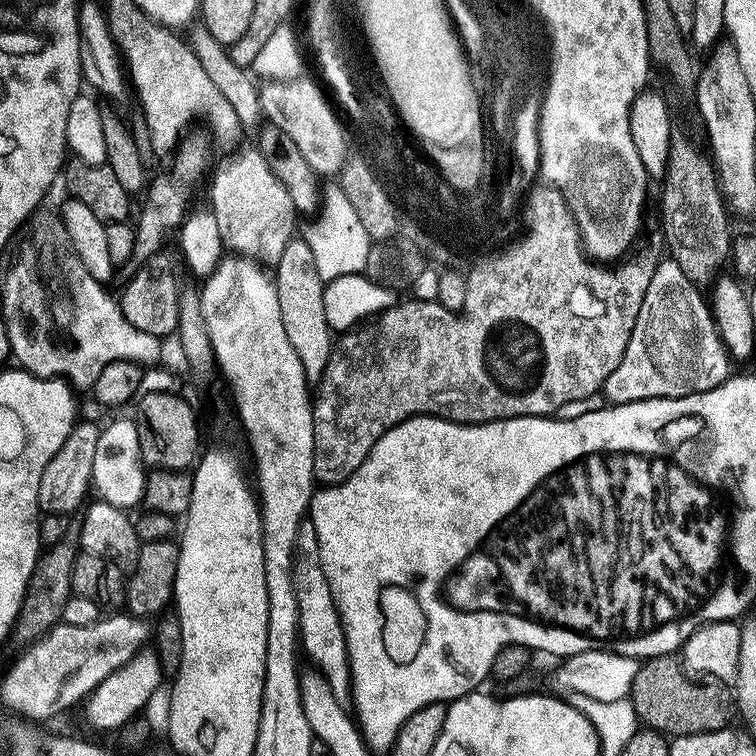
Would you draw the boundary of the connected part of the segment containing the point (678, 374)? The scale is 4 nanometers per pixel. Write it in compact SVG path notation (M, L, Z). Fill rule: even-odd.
M670 258L657 263L656 273L650 282L650 290L644 292L642 310L638 314L638 322L634 326L634 334L630 338L630 346L626 346L626 358L622 358L622 366L610 374L604 383L603 397L609 405L637 404L643 400L677 400L683 396L701 396L704 392L712 392L722 386L733 375L734 361L724 343L720 341L720 332L712 318L709 301L701 289L686 274L682 274L682 266L675 264Z

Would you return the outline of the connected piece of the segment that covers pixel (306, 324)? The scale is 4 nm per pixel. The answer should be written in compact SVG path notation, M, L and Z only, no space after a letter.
M294 238L289 242L286 254L282 254L282 258L274 266L274 279L278 290L278 302L282 306L282 322L286 322L286 334L306 370L309 385L319 385L332 357L334 333L330 322L326 322L326 281L318 274L314 250L310 250L307 239Z

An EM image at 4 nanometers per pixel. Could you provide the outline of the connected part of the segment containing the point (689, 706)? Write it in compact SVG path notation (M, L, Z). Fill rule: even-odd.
M679 655L659 656L641 663L640 672L634 679L630 699L636 711L637 721L645 729L663 733L668 738L723 732L733 727L732 719L737 719L738 716L733 689L727 683L712 677L710 674L699 673L698 670L688 668Z

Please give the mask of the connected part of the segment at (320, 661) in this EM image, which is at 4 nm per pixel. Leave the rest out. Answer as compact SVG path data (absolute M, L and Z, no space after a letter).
M311 522L300 527L298 546L296 547L296 569L294 586L298 590L298 610L300 611L300 633L303 653L313 660L315 671L327 682L332 695L341 702L349 699L352 690L352 667L348 643L344 633L344 623L330 586L330 578L324 569L318 530Z

